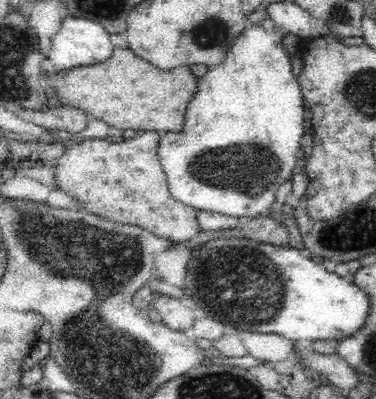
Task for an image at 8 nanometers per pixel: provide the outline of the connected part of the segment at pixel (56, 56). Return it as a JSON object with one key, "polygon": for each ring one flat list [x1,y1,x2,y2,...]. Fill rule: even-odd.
{"polygon":[[65,17,61,27,51,38,47,59,56,72,69,71,78,66,93,66,95,63,105,62,113,53,114,46,109,38,110,33,100,24,81,17]]}

